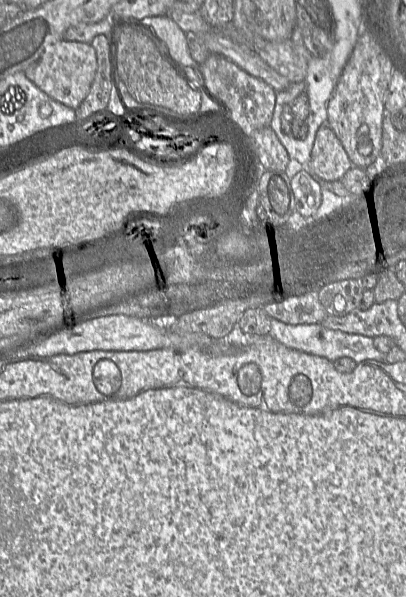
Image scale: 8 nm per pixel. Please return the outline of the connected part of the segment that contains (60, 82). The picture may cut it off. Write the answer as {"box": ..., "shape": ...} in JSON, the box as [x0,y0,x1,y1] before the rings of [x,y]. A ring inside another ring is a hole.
{"box":[25,40,97,109],"shape":[[[62,40],[46,49],[36,62],[25,70],[25,75],[52,99],[76,109],[88,95],[96,72],[97,56],[91,43]]]}

